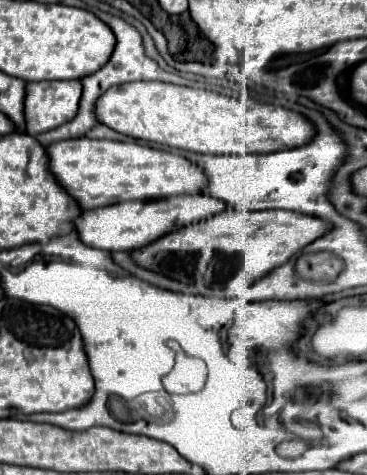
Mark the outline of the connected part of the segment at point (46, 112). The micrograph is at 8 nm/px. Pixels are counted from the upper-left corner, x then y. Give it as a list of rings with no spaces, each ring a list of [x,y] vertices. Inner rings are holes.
[[[79,80],[69,82],[27,82],[25,86],[25,128],[29,136],[37,136],[41,132],[47,132],[51,128],[57,128],[73,118],[73,112],[77,112],[81,98],[81,84]]]

